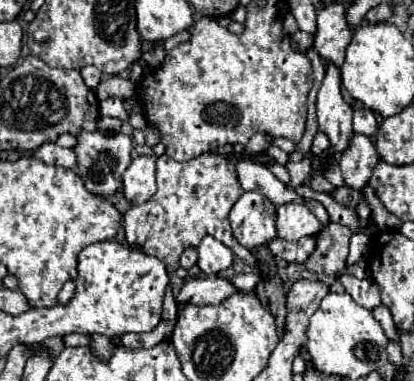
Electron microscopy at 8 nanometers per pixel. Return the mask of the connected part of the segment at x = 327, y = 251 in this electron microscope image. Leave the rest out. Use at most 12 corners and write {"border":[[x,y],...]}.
{"border":[[329,223],[317,237],[307,269],[335,275],[345,269],[351,229]]}

